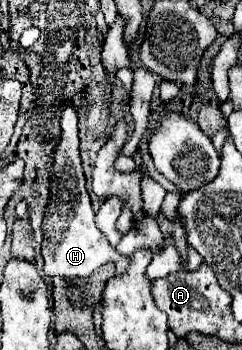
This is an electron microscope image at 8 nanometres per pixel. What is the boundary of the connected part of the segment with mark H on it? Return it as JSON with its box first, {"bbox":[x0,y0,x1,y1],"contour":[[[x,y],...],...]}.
{"bbox":[43,103,130,277],"contour":[[[67,103],[61,115],[61,137],[59,145],[53,149],[53,167],[49,175],[49,201],[43,217],[43,259],[45,275],[53,277],[87,277],[97,271],[103,263],[113,261],[117,273],[124,273],[129,267],[130,257],[117,255],[109,245],[107,237],[95,225],[95,211],[91,209],[91,199],[85,189],[85,175],[79,157],[79,127],[77,127],[77,109],[73,103]]]}

